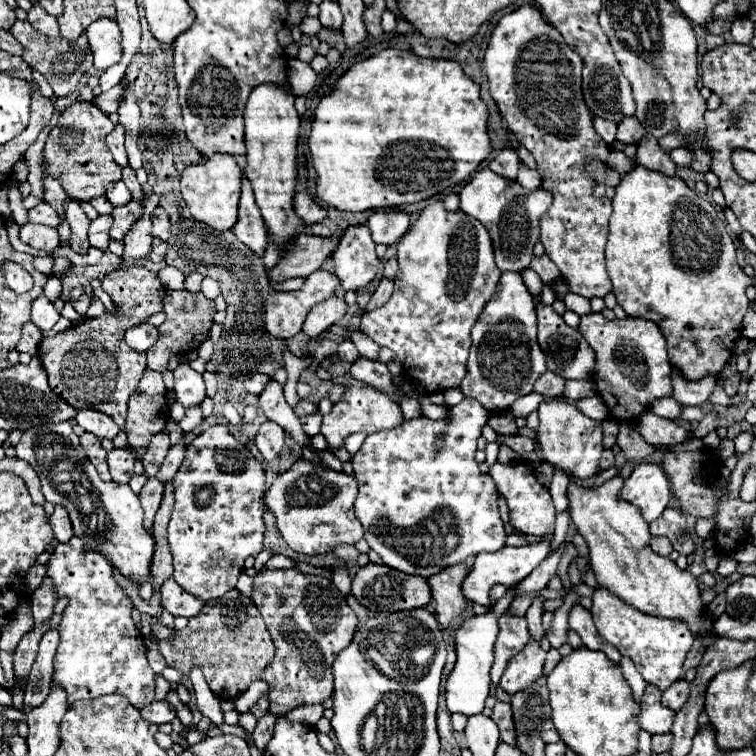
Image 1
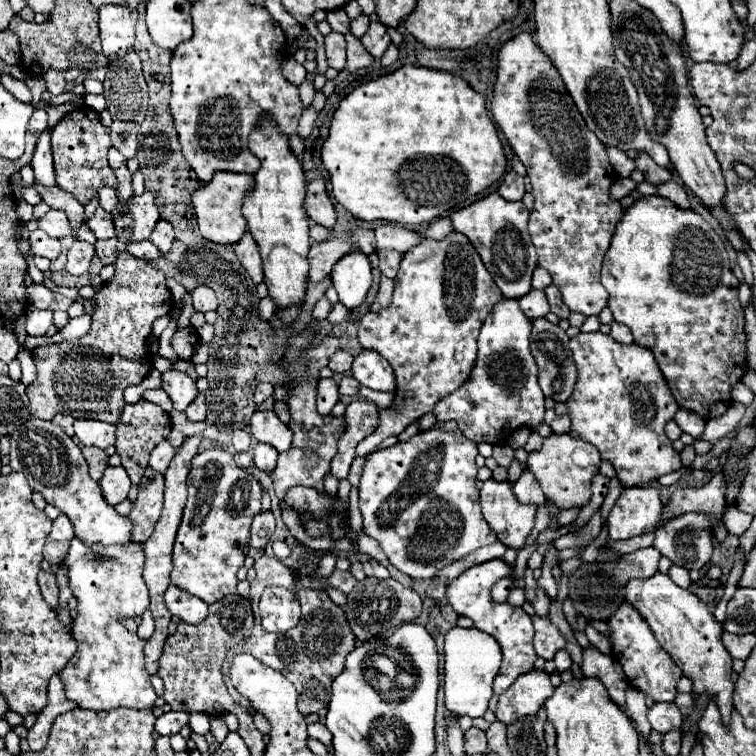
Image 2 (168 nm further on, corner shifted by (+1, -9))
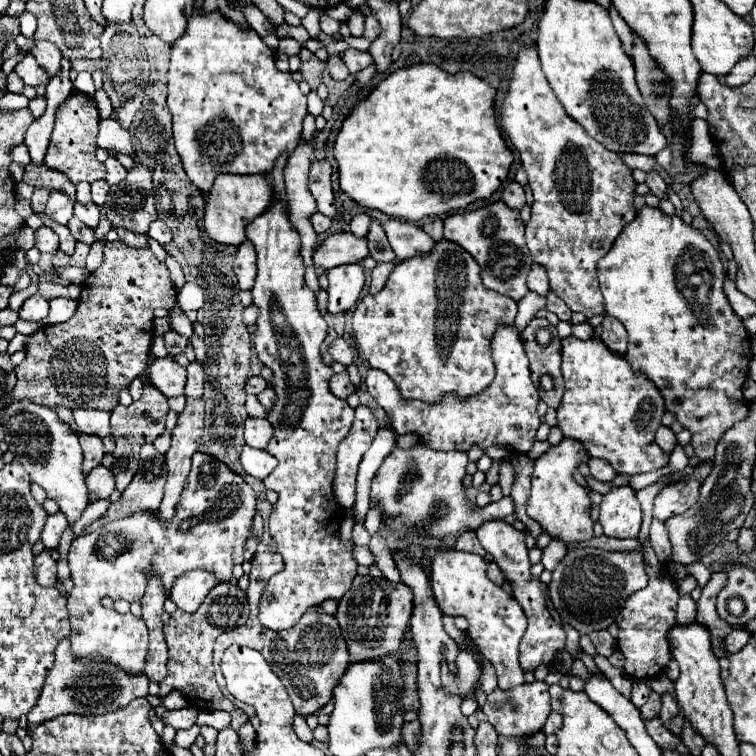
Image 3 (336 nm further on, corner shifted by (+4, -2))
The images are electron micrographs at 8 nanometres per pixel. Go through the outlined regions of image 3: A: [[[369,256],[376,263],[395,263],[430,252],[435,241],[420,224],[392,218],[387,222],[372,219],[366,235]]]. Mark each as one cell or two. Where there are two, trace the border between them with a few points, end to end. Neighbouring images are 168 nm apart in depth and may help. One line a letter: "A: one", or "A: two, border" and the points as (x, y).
A: two, border (381, 223), (382, 230), (397, 260)

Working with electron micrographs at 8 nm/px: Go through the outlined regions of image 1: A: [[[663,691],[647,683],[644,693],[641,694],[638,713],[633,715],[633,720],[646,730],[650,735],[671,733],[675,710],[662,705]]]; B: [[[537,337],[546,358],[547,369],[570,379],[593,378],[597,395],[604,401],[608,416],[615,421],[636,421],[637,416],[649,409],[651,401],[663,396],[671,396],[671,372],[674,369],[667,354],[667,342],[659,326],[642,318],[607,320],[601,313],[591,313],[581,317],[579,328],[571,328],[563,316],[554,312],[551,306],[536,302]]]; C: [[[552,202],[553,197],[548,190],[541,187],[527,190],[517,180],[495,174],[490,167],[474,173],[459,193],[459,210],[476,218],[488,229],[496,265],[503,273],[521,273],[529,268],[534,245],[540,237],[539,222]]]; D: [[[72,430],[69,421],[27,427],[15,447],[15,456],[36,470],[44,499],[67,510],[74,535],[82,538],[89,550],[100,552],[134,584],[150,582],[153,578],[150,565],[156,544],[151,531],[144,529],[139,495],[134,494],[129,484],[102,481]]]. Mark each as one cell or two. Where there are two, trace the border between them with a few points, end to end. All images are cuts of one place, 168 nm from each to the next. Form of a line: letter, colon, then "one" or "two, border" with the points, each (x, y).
A: one
B: two, border (577, 329), (594, 350), (593, 377)
C: one
D: one

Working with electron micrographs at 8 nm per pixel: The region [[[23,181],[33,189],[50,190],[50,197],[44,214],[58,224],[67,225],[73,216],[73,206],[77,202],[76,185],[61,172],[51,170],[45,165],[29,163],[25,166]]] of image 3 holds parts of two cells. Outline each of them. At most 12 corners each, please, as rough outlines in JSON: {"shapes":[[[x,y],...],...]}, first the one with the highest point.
{"shapes":[[[29,163],[23,181],[77,202],[76,185],[61,172]],[[51,191],[44,214],[67,225],[74,203],[63,192]]]}

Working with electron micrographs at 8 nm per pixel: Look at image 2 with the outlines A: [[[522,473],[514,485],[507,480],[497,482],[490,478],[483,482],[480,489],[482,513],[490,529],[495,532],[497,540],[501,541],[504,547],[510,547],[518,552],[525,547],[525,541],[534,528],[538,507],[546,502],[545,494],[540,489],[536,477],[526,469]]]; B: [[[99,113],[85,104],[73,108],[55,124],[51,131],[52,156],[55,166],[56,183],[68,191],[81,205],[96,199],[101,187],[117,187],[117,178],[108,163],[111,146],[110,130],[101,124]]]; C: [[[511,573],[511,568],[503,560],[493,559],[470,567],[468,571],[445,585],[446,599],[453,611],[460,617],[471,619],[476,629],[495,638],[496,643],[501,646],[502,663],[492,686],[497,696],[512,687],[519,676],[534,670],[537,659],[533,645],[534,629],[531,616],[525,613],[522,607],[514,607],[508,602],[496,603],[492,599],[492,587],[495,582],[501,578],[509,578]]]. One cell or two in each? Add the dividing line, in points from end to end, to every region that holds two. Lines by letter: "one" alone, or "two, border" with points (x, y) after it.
A: two, border (512, 485), (512, 491), (520, 502), (532, 503), (537, 507)
B: one
C: one

